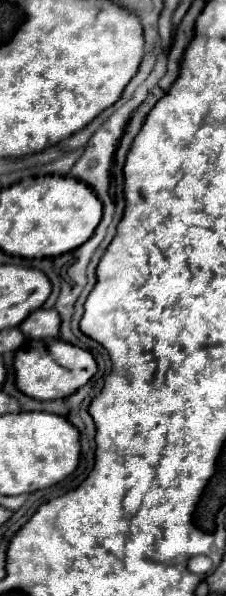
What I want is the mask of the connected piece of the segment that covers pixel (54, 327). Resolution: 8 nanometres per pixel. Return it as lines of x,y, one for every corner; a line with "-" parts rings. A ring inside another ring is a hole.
37,309
23,325
19,325
19,329
27,339
55,339
59,337
61,317
55,309

